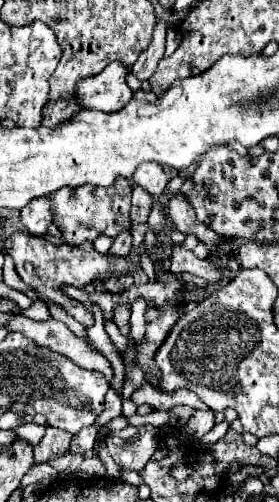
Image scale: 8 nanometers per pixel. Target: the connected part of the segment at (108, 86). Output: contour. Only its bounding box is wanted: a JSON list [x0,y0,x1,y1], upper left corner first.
[76,62,132,112]

